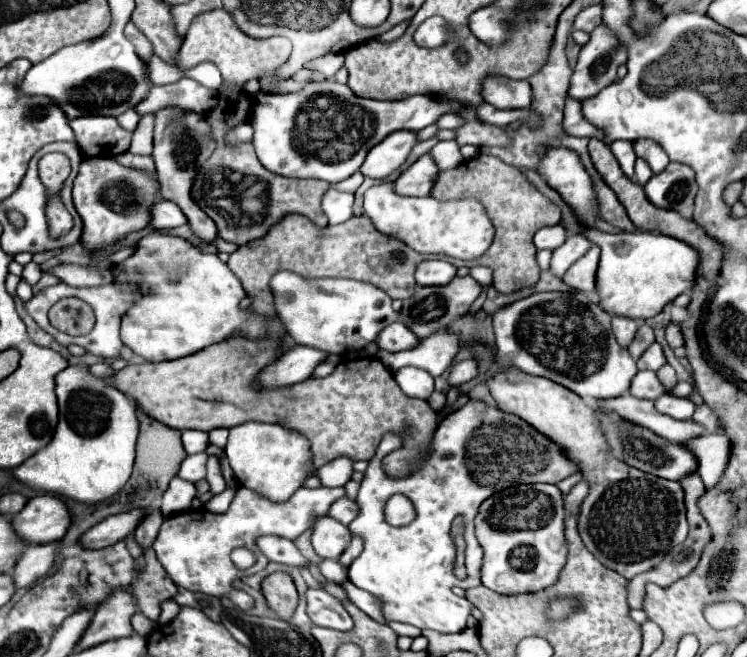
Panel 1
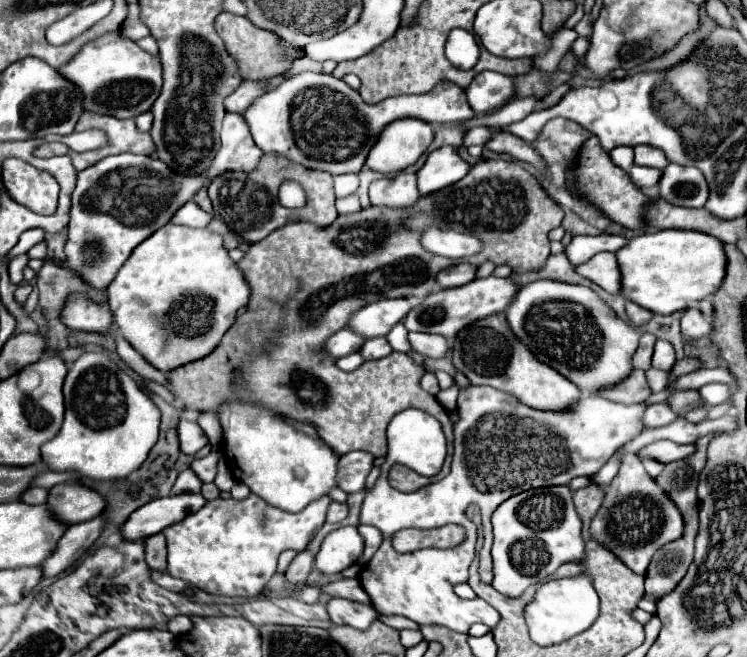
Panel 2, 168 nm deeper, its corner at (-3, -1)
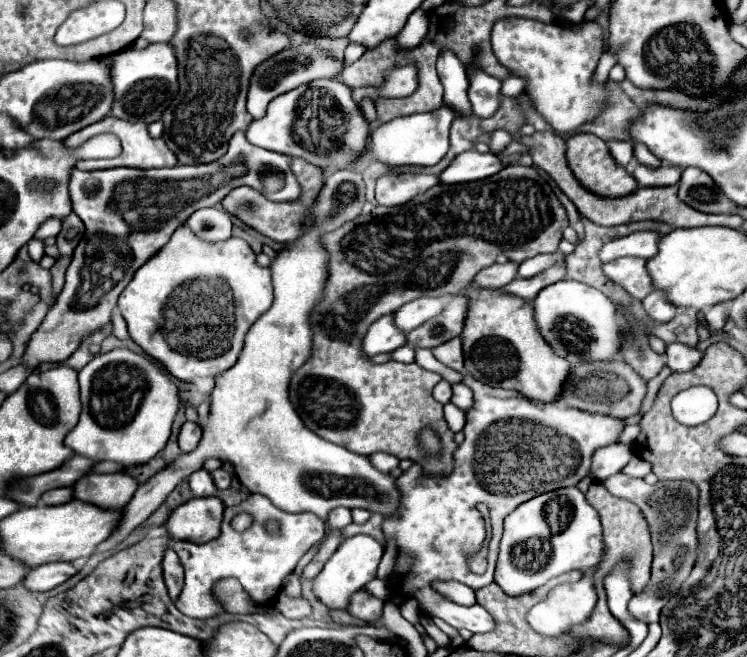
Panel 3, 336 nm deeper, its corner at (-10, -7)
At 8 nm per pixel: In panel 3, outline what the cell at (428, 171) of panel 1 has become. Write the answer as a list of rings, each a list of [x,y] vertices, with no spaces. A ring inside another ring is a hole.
[[[468,150],[452,160],[452,164],[438,176],[442,184],[462,184],[488,178],[500,172],[504,166],[496,154],[480,154],[476,150]]]

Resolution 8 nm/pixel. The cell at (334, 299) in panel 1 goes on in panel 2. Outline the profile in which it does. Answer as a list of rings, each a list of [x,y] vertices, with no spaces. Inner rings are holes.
[[[397,298],[397,300],[381,300],[369,306],[363,306],[349,320],[349,328],[357,330],[365,338],[377,338],[391,332],[391,328],[401,322],[409,310],[417,304],[415,298]]]

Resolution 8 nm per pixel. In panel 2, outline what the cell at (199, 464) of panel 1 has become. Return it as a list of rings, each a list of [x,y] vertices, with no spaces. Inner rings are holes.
[[[213,446],[213,450],[211,450],[209,456],[205,456],[205,458],[195,458],[195,460],[193,460],[191,468],[193,468],[193,472],[201,478],[201,482],[213,482],[213,478],[215,478],[215,474],[217,474],[217,460],[219,460],[219,458],[221,458],[221,452],[219,452],[219,448]]]

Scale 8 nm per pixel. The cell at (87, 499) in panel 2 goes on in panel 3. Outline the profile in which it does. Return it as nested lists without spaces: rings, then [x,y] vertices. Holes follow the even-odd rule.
[[[88,474],[72,486],[72,494],[76,500],[90,502],[102,510],[120,510],[136,488],[136,480],[126,474]]]

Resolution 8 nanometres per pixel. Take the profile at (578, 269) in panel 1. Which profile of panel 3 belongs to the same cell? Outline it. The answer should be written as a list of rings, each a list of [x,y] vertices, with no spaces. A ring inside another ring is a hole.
[[[620,258],[620,260],[608,262],[602,266],[602,272],[608,280],[622,286],[636,300],[642,300],[654,290],[652,280],[644,270],[642,258]]]

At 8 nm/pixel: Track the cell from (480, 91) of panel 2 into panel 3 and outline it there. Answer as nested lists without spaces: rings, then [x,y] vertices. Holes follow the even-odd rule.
[[[474,70],[468,74],[470,88],[468,88],[468,98],[472,102],[472,110],[480,118],[492,116],[500,108],[500,88],[502,82],[484,74],[482,70]]]

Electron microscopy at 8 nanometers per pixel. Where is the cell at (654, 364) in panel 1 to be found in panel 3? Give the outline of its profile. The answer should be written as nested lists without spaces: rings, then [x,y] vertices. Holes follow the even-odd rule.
[[[668,344],[666,346],[666,366],[672,372],[688,372],[702,360],[702,352],[684,344]]]

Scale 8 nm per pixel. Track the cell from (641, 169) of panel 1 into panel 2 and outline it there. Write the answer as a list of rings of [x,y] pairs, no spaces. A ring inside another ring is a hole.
[[[631,166],[631,170],[629,170],[631,180],[639,188],[655,186],[661,180],[661,174],[663,174],[663,170],[659,170],[659,168],[647,168],[647,166]]]

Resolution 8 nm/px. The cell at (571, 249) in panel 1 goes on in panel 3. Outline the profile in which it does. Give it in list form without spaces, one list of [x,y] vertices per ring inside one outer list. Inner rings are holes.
[[[636,232],[604,244],[604,248],[600,250],[600,260],[612,262],[622,256],[650,258],[656,254],[656,246],[658,246],[658,236],[654,232]]]

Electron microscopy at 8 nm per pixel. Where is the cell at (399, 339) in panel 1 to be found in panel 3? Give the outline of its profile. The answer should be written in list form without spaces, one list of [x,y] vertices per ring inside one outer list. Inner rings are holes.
[[[452,338],[446,344],[440,344],[436,348],[432,348],[432,354],[436,360],[440,360],[444,366],[460,372],[464,366],[464,356],[462,356],[462,340],[460,338]]]

